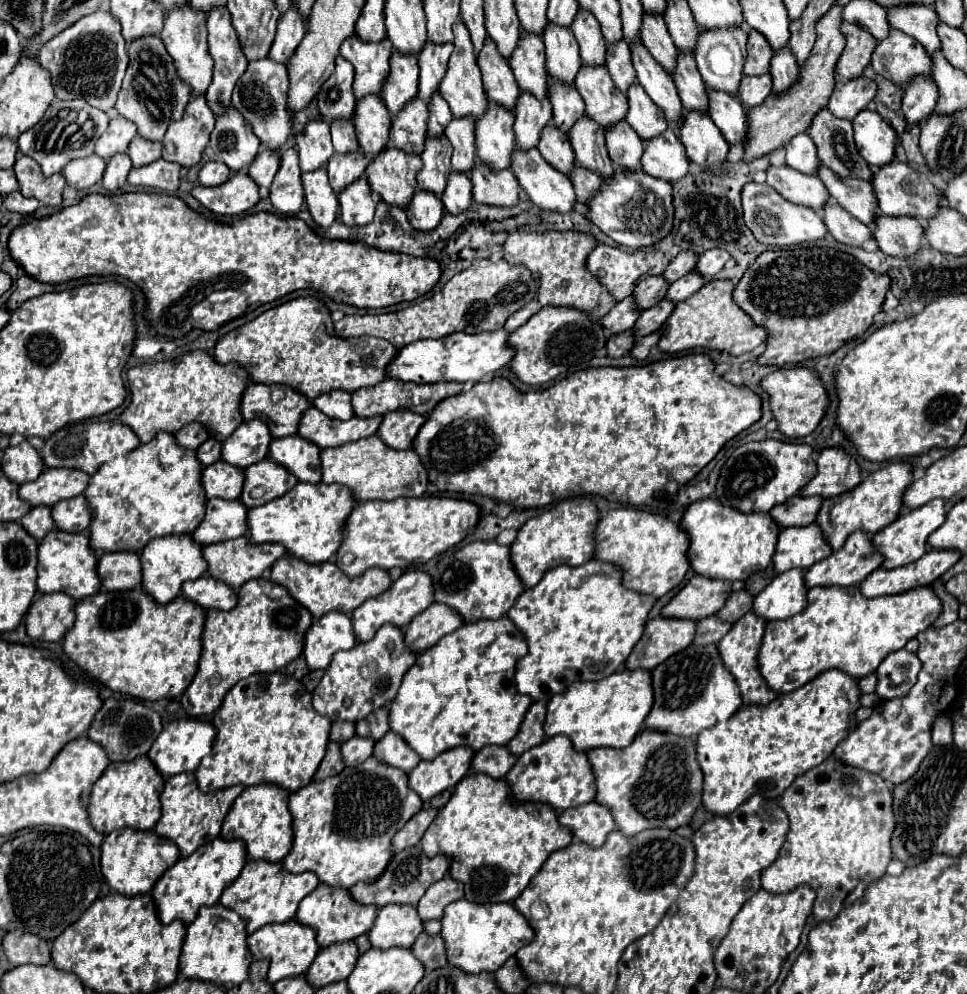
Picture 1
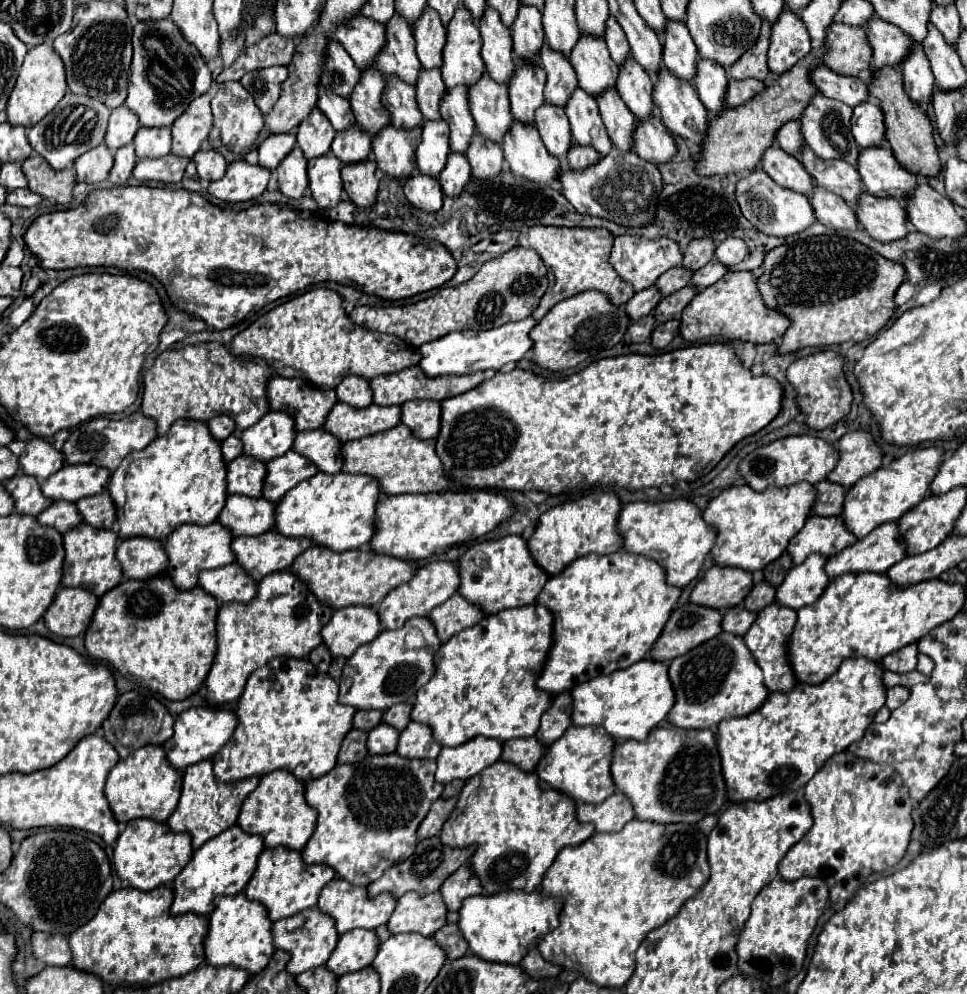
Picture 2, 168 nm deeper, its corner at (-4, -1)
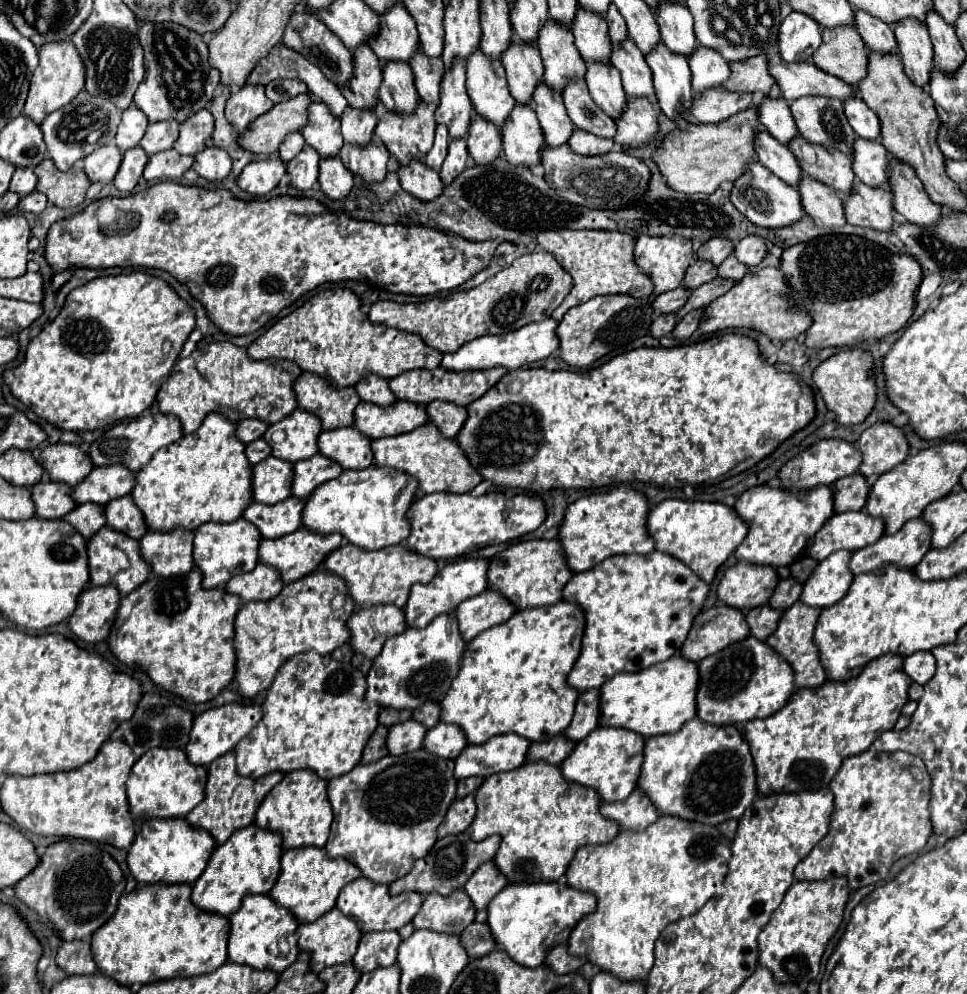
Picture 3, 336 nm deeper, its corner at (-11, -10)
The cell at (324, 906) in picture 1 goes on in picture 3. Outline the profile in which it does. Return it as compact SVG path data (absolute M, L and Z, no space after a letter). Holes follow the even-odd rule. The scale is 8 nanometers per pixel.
M360 876L360 878L356 878L354 882L350 882L348 886L342 888L342 892L338 896L336 908L344 916L354 918L356 924L358 924L358 928L366 934L366 932L398 930L398 928L406 926L408 922L412 922L412 918L420 910L420 904L422 904L422 896L418 896L416 892L402 892L398 896L390 896L388 894L388 886L372 884L368 878Z

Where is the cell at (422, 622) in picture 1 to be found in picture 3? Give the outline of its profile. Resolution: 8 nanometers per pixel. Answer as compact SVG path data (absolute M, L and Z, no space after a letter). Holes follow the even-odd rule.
M488 590L458 604L454 614L462 640L470 642L480 632L506 622L514 614L514 606L500 594Z

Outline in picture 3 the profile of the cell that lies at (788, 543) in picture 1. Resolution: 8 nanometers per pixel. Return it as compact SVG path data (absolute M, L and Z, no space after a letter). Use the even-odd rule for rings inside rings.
M864 510L860 512L844 512L834 514L814 536L812 546L806 550L806 554L820 562L826 556L830 556L836 550L848 550L856 552L864 546L870 546L876 542L884 532L884 524L880 518L868 516Z

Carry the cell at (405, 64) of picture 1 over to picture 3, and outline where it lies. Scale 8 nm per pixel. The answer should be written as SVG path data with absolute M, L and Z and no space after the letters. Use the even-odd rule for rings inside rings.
M396 4L380 18L380 34L370 42L370 48L382 64L388 64L410 62L420 50L418 44L418 30L410 12L402 4Z

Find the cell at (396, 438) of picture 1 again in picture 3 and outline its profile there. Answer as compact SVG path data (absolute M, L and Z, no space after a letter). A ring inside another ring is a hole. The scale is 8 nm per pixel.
M440 400L428 404L426 414L428 414L428 422L436 424L440 434L448 438L454 438L466 420L466 408L460 408L448 402L440 402Z

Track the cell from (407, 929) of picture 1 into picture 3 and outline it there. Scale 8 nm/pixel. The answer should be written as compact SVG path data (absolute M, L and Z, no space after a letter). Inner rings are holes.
M464 890L452 892L452 896L428 894L412 924L416 930L460 934L474 920L474 914L476 910Z

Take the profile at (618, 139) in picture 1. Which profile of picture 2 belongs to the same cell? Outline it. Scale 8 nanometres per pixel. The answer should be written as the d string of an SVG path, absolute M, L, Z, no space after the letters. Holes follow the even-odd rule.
M609 87L607 91L603 89L597 95L597 105L613 145L621 151L629 151L633 145L635 115L629 111L629 107L625 107L623 99L617 95L617 89L615 87Z

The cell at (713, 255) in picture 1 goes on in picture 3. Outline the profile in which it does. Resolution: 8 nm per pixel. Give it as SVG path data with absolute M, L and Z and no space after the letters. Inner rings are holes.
M746 236L734 248L736 260L740 260L748 268L758 266L762 262L764 254L766 254L766 246L764 246L764 240L758 238L758 236Z

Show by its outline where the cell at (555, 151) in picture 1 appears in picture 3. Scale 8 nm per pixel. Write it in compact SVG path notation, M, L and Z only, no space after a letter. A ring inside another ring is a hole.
M540 84L532 96L532 106L544 130L546 144L550 148L558 148L560 144L566 144L572 132L576 130L576 126L572 124L572 120L568 120L568 112L562 104L562 96L546 88L546 84Z

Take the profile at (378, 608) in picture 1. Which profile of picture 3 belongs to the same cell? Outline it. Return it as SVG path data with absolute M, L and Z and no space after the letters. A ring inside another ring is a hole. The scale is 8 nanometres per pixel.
M458 560L446 564L432 582L428 584L414 584L408 604L404 608L406 616L406 626L410 628L424 628L430 624L436 616L452 612L460 602L480 594L486 590L486 570L488 570L488 560Z

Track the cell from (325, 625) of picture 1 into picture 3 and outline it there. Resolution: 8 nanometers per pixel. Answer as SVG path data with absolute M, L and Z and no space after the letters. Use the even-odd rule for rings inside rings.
M384 604L358 608L346 624L350 630L348 644L356 654L366 658L376 658L388 636L396 636L406 630L402 608Z

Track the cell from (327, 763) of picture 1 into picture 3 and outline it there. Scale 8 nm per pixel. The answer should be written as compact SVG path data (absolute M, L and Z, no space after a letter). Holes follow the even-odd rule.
M378 726L374 730L374 734L370 736L370 740L368 740L368 744L366 744L364 752L362 752L360 764L372 764L372 762L376 762L376 760L380 760L380 758L384 758L388 754L386 744L384 744L386 734L388 734L386 726Z

